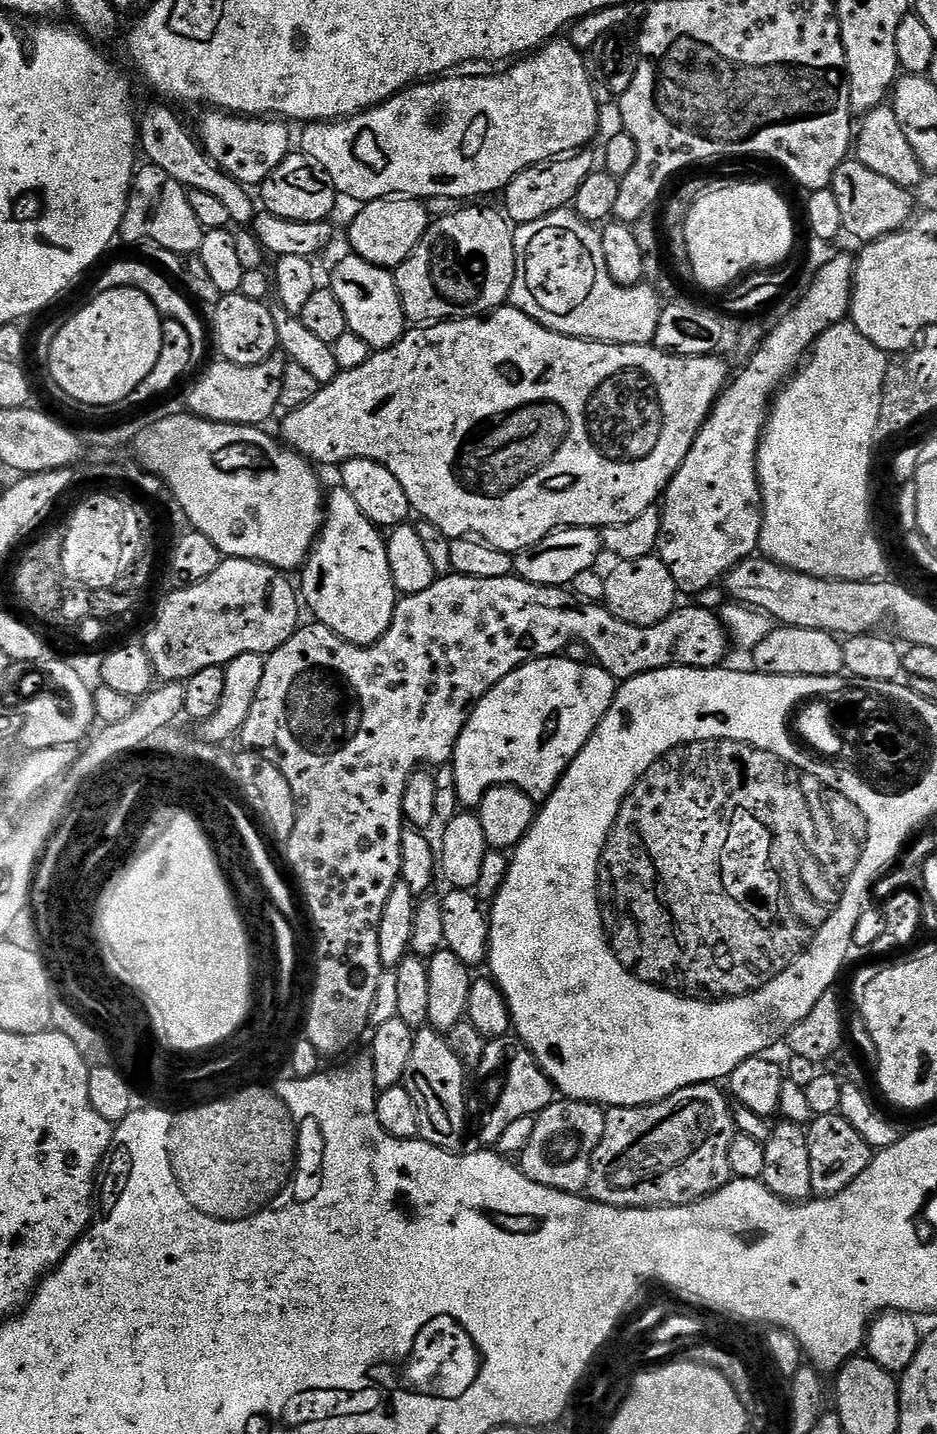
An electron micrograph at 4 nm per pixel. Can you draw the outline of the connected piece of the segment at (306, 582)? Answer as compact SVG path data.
M336 486L333 492L327 493L324 523L300 574L298 592L307 611L309 608L316 615L313 617L319 623L325 624L334 634L338 634L346 642L361 646L378 642L382 634L386 634L394 618L398 599L394 578L390 574L388 541L385 533L372 524L370 518L362 514L362 510L358 510L358 502L354 502L354 498L350 498L350 494L342 486Z

